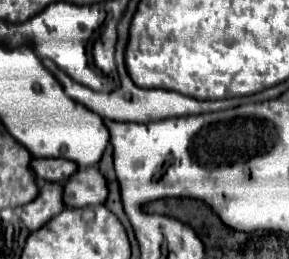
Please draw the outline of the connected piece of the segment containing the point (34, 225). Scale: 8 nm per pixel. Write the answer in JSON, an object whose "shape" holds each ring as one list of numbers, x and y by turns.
{"shape":[[38,180,38,186,40,186,38,198,22,208,22,222,28,226,30,232,36,232,50,218,54,218,56,214,60,214,64,210,60,184]]}

